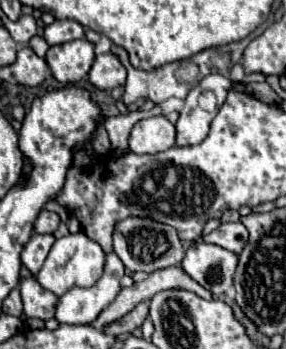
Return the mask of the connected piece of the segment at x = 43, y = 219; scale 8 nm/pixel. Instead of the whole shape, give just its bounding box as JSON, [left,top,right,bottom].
[34,211,60,233]

